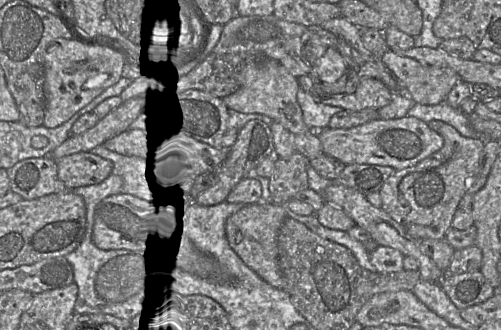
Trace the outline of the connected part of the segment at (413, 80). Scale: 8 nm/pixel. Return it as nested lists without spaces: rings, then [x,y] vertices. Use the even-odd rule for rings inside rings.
[[[390,49],[381,59],[398,82],[400,91],[395,93],[408,95],[415,104],[437,105],[446,102],[452,88],[462,81],[451,69],[426,66]]]

